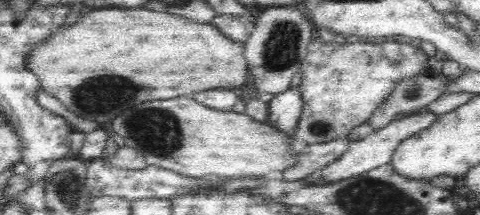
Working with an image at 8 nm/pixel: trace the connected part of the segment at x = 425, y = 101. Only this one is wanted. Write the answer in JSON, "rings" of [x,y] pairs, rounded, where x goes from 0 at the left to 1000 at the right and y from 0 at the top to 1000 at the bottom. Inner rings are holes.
{"rings":[[[921,340],[904,353],[873,344],[863,363],[840,372],[802,479],[777,526],[767,577],[777,605],[798,600],[833,540],[865,526],[877,498],[894,488],[935,400],[933,363]]]}

